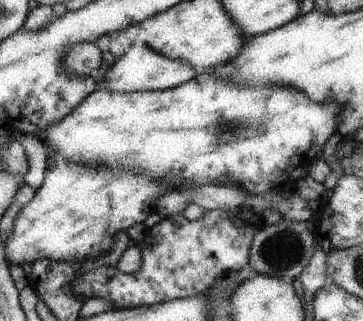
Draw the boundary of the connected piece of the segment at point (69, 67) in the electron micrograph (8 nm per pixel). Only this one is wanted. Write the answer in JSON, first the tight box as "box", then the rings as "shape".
{"box":[62,42,103,76],"shape":[[[77,42],[71,45],[62,59],[62,68],[68,74],[91,76],[103,65],[102,51],[96,44]]]}

